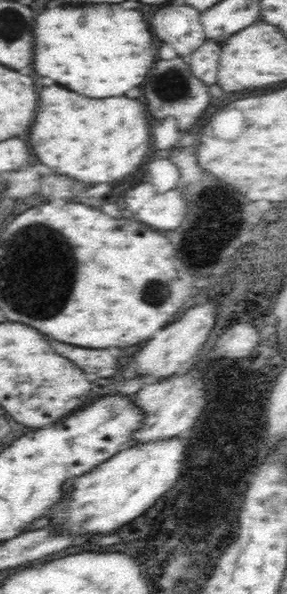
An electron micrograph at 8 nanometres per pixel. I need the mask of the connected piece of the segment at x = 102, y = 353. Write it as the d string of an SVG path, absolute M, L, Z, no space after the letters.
M48 338L48 340L58 354L70 358L76 366L80 366L84 370L84 374L88 376L88 380L108 378L118 368L118 360L110 350L88 350L88 348L78 348L72 344L58 342L54 338Z

